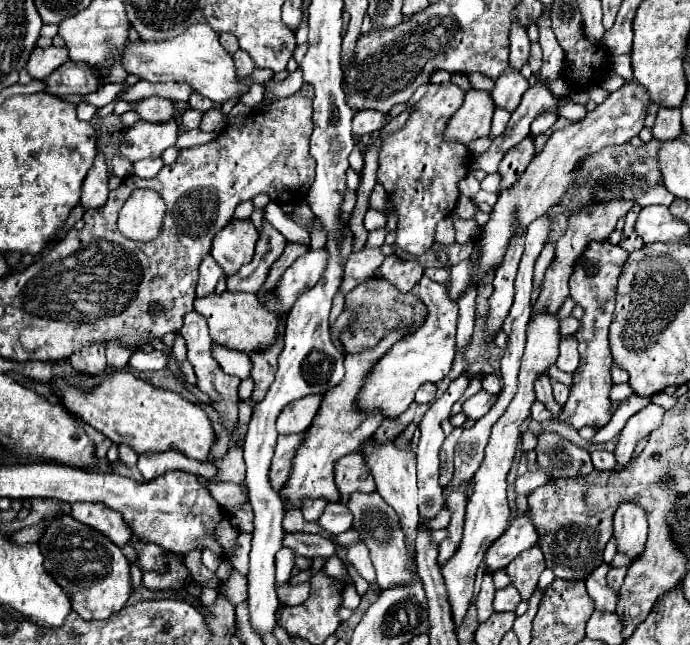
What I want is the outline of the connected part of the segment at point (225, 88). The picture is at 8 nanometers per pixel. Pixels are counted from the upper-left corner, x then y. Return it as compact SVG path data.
M192 25L178 37L160 43L128 43L124 51L124 67L128 67L128 73L134 73L152 83L188 83L194 87L194 91L220 105L230 99L240 99L244 93L248 93L248 87L236 73L232 55L218 43L218 33L214 33L208 25Z

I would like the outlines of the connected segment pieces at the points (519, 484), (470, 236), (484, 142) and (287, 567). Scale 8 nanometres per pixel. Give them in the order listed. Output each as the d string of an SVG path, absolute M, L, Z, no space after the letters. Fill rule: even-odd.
M536 463L536 471L526 471L522 477L516 479L514 487L516 487L516 491L518 491L520 495L528 495L530 491L534 491L536 487L548 483L550 479L552 479L552 477L548 477L548 475L542 471L542 467Z
M458 219L454 221L454 229L456 229L456 243L474 243L478 237L478 229L480 225L474 219Z
M489 136L481 137L477 140L474 140L468 146L469 151L473 155L479 155L485 152L491 145L492 139Z
M282 547L276 553L276 585L282 585L290 579L294 567L294 551L290 547Z

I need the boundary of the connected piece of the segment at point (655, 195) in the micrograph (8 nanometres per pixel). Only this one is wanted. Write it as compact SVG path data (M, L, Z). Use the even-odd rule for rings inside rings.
M656 185L652 191L648 191L648 195L644 195L644 199L640 199L640 207L646 207L646 205L670 205L674 201L674 195L672 193L668 193L666 189L664 189L664 185Z

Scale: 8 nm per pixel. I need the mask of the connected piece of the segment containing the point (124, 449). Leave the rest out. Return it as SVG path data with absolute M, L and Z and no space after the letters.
M118 445L118 453L120 453L120 461L126 465L126 467L134 467L136 461L138 461L138 455L134 449L130 449L128 445Z

